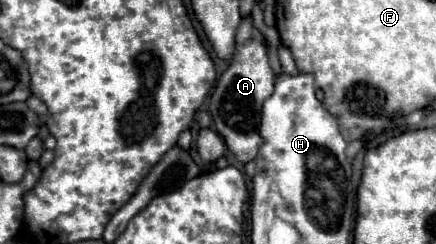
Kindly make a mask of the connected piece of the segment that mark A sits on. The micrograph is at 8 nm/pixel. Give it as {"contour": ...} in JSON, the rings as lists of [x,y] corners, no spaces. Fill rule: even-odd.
{"contour":[[[250,18],[240,22],[240,28],[236,32],[234,56],[230,60],[228,70],[220,76],[216,90],[210,98],[210,114],[214,118],[216,130],[224,138],[236,160],[242,164],[254,160],[258,148],[264,144],[264,138],[258,132],[260,114],[262,114],[262,104],[272,96],[274,90],[274,74],[268,66],[268,54],[262,40],[264,36],[252,26]]]}

